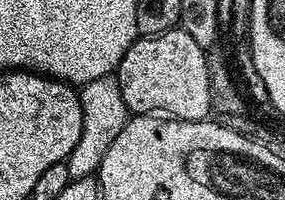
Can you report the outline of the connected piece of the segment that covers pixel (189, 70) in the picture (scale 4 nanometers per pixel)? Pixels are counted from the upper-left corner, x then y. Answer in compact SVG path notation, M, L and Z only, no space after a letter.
M182 28L136 38L121 60L117 77L121 96L132 115L162 112L180 122L202 122L212 113L207 50Z

